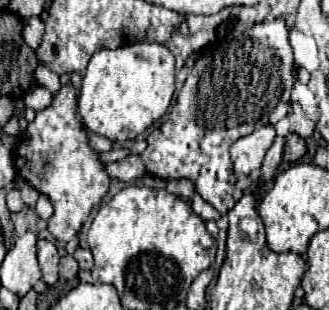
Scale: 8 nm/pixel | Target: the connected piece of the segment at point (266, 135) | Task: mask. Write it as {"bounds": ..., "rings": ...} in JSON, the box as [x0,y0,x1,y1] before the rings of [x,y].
{"bounds":[230,125,276,175],"rings":[[[264,125],[260,129],[256,129],[250,135],[240,137],[236,143],[232,143],[230,153],[232,153],[232,163],[234,163],[234,171],[250,175],[256,169],[260,169],[266,151],[270,149],[272,141],[274,141],[276,133],[272,125]]]}

